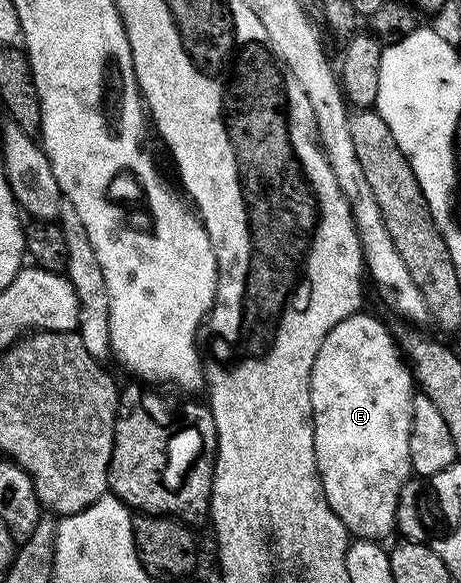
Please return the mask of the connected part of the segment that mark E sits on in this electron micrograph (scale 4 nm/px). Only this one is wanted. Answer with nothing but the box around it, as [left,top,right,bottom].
[311,311,415,542]

